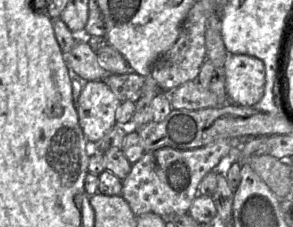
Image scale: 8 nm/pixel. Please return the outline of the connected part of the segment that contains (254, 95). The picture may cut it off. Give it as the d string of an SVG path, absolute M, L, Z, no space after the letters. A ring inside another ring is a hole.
M228 53L224 71L226 93L231 103L253 107L262 99L266 73L260 59Z

